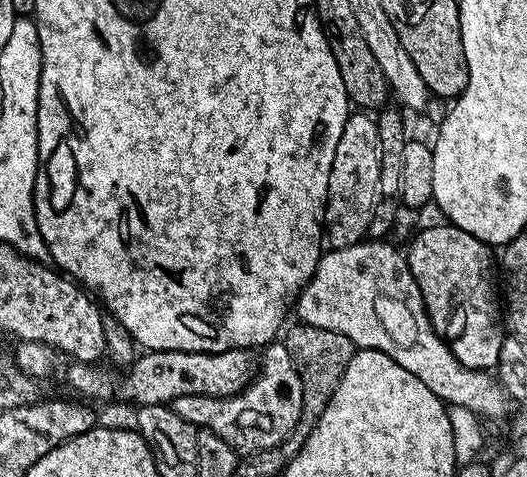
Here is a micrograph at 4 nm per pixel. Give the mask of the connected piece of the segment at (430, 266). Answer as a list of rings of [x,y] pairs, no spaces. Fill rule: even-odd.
[[[448,223],[431,225],[420,232],[407,248],[407,256],[433,329],[448,343],[463,367],[496,370],[499,347],[503,347],[507,333],[503,328],[503,309],[497,306],[497,289],[493,286],[490,246]]]

